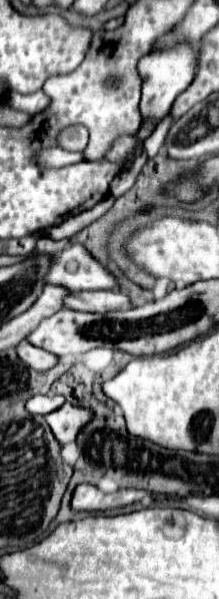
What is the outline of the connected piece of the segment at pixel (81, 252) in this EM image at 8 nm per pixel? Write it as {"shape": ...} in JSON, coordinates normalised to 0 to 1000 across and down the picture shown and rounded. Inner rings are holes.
{"shape":[[[361,404],[260,424],[205,467],[215,474],[279,474],[324,487],[543,484],[525,461]]]}

